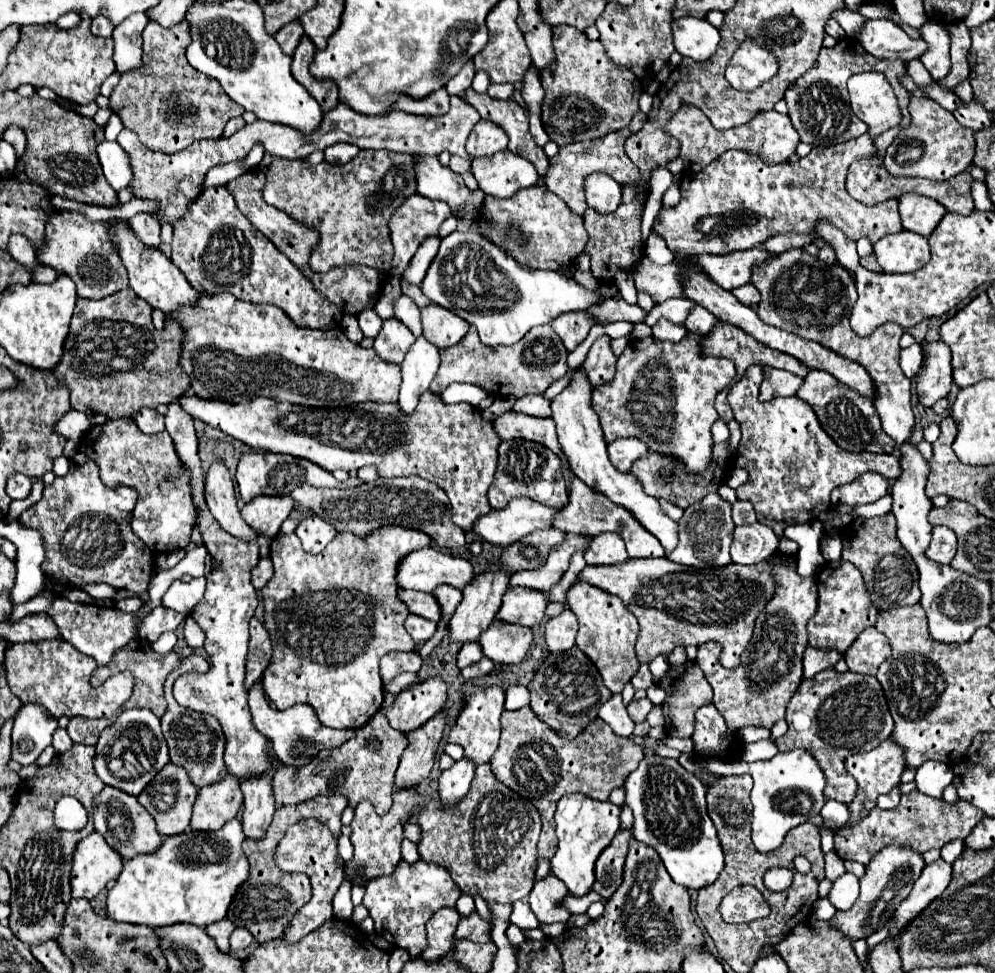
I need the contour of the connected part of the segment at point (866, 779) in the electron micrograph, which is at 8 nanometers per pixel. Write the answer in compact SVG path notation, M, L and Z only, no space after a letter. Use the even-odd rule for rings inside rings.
M887 738L887 742L881 742L881 744L879 744L875 750L871 750L871 752L847 756L845 766L847 766L847 772L859 782L857 796L855 796L855 800L849 804L849 810L851 810L851 820L849 820L849 824L859 822L859 820L875 806L879 794L887 794L887 792L891 792L897 784L901 784L901 774L907 770L903 748L899 748L899 744L897 744L893 738Z

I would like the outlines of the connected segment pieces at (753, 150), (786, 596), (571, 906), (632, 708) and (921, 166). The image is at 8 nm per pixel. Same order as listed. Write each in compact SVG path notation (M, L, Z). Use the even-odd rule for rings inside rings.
M681 106L677 114L665 124L665 134L681 142L681 158L683 158L685 170L691 170L697 166L705 168L727 150L743 150L749 154L757 154L765 164L783 164L789 160L789 156L795 154L797 144L801 142L789 116L779 114L775 110L759 112L759 116L755 116L751 122L743 126L717 130L715 126L711 126L711 120L697 106Z
M775 566L773 576L779 582L779 590L773 600L765 606L765 612L755 620L755 632L737 670L727 670L719 666L719 650L721 646L715 642L705 642L697 650L697 664L703 670L707 682L711 684L715 696L713 704L719 714L725 718L729 730L729 746L715 754L697 754L699 760L731 760L741 754L741 740L737 734L745 726L763 726L771 728L777 720L785 716L787 702L795 694L797 686L803 680L803 652L807 648L807 622L815 614L819 606L817 580L801 578L793 566Z
M591 891L582 897L572 897L567 895L563 900L563 904L571 914L580 914L586 912L588 907L596 901L600 901L605 904L607 900L596 892Z
M641 698L641 700L629 702L627 712L629 712L631 720L637 724L637 722L645 722L645 716L651 712L651 708L653 708L651 700L649 700L649 698Z
M911 96L909 112L913 118L911 126L899 132L883 158L883 164L891 176L947 180L965 172L973 164L975 132L961 126L951 112L943 110L935 100L923 100L917 96Z

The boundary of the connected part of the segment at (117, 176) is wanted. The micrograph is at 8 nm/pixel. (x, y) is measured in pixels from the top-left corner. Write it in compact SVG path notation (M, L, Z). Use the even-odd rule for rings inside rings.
M101 142L99 148L99 162L103 164L103 174L107 182L113 186L113 190L127 188L133 182L133 170L129 154L117 144L117 142Z

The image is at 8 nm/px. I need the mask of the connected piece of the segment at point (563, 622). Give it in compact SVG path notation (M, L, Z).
M565 610L557 618L551 618L545 626L545 638L549 652L565 652L575 646L577 636L577 618L571 610Z

